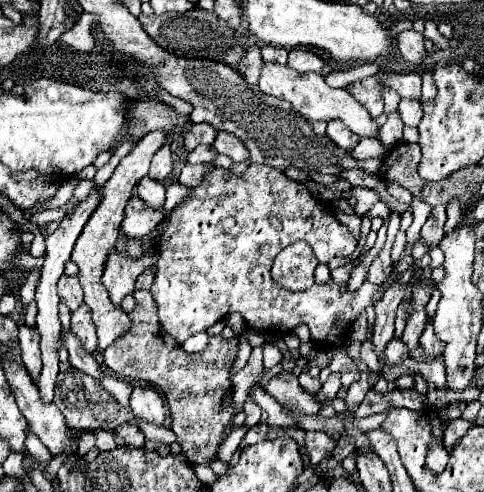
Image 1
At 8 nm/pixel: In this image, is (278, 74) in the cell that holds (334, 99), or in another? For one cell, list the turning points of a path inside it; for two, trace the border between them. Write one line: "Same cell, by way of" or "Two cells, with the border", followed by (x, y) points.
Same cell, by way of (327, 103), (312, 95)

